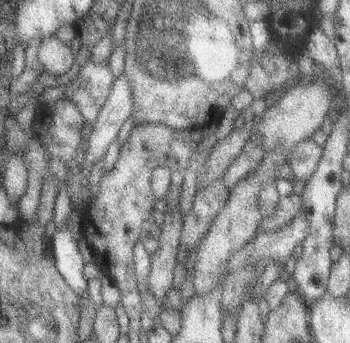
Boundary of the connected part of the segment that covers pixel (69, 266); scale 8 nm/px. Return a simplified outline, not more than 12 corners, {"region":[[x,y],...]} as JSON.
{"region":[[67,228],[49,240],[61,279],[77,299],[88,296],[89,281],[77,241]]}

